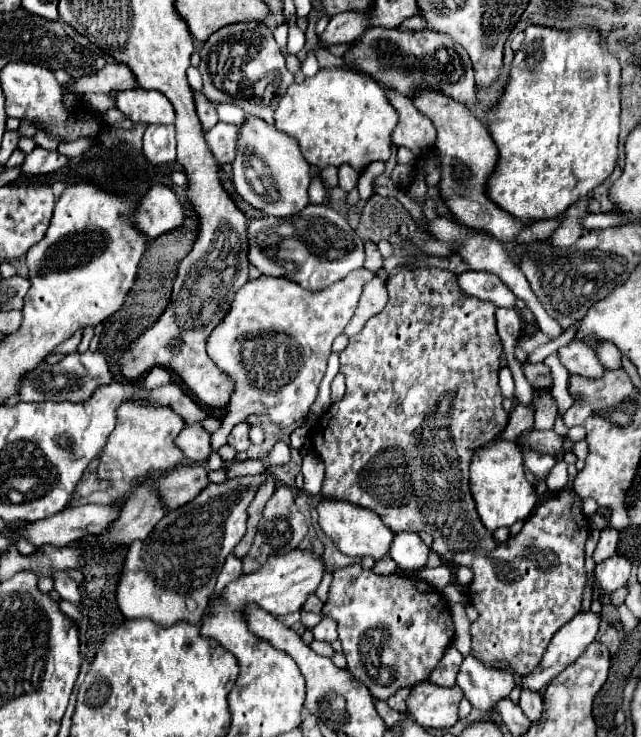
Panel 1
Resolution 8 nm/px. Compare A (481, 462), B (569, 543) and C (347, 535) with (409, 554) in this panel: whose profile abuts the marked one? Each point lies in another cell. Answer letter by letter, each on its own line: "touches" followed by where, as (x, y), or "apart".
A: apart
B: touches (406, 530)
C: touches (390, 544)

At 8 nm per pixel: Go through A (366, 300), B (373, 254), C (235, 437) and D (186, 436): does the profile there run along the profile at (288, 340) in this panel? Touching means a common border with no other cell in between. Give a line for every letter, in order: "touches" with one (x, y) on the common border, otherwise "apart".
A: touches (357, 304)
B: touches (369, 270)
C: touches (232, 428)
D: touches (210, 443)

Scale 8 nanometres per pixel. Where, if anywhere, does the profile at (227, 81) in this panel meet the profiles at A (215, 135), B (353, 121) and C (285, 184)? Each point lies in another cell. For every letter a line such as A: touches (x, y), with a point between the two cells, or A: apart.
A: apart
B: touches (279, 101)
C: touches (267, 121)

